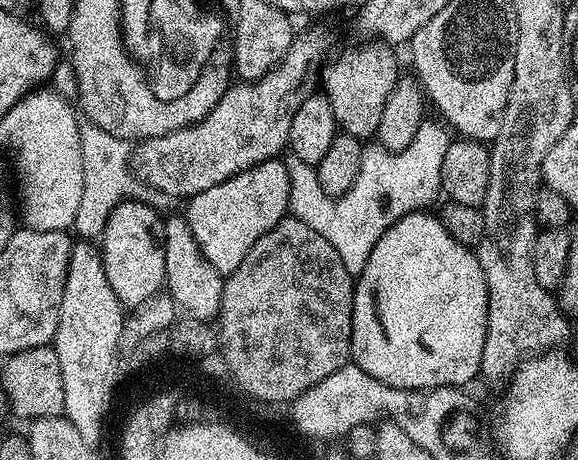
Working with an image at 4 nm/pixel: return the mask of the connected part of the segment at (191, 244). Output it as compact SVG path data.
M177 214L165 220L161 241L164 245L166 289L176 305L180 309L187 309L184 311L193 316L210 316L209 314L220 313L221 295L225 285L223 274L215 270L215 266L204 257L184 215Z

